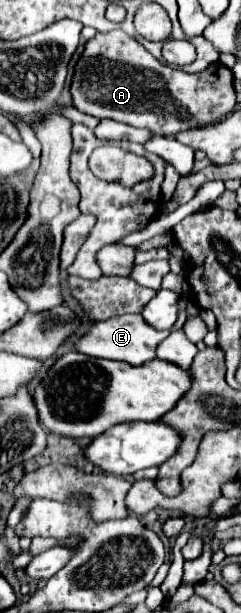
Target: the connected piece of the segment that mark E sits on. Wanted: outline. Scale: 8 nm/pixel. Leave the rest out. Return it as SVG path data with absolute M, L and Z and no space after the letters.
M117 315L109 317L105 321L97 321L91 325L91 333L85 333L75 341L75 351L89 355L89 357L101 357L101 359L113 359L113 361L125 361L131 365L141 365L145 361L155 359L155 347L169 335L169 331L157 331L149 325L145 325L141 315Z

